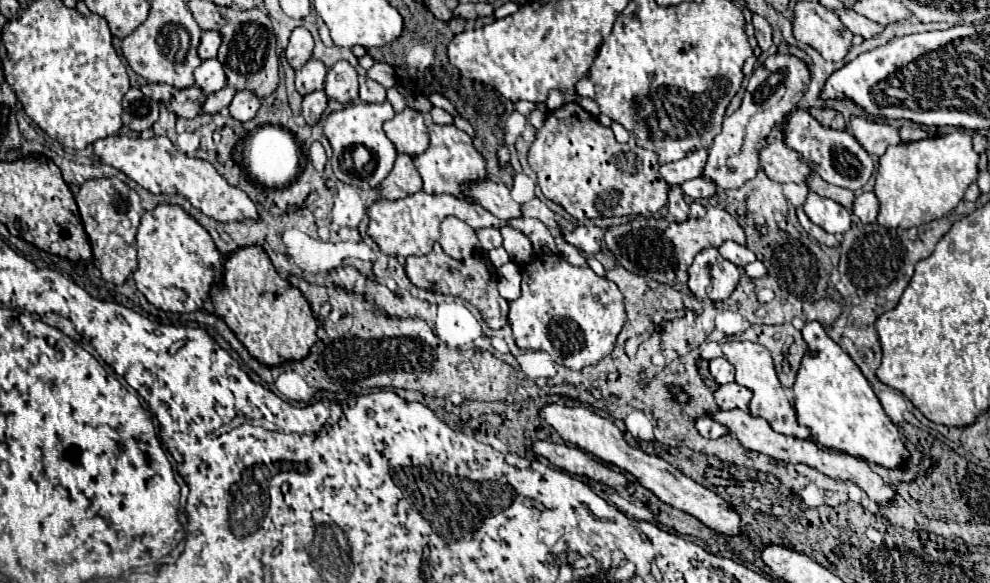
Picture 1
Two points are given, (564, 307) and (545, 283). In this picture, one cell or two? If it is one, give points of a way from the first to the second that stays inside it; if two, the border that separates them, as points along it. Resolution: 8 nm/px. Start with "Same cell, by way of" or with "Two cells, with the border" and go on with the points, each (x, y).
Same cell, by way of (552, 296)

